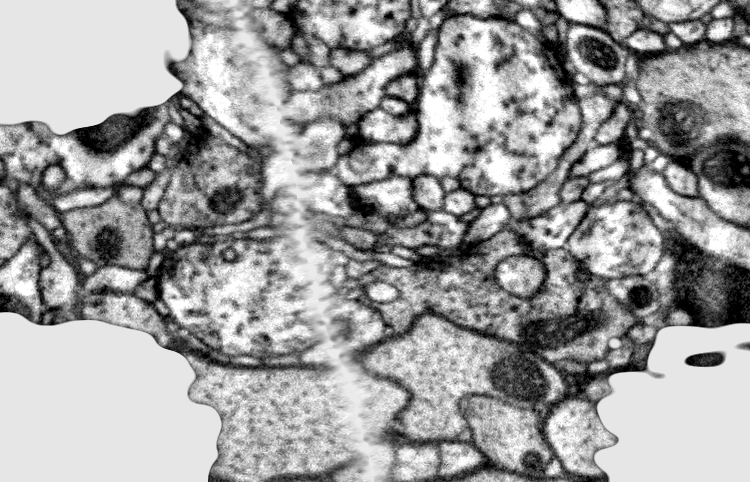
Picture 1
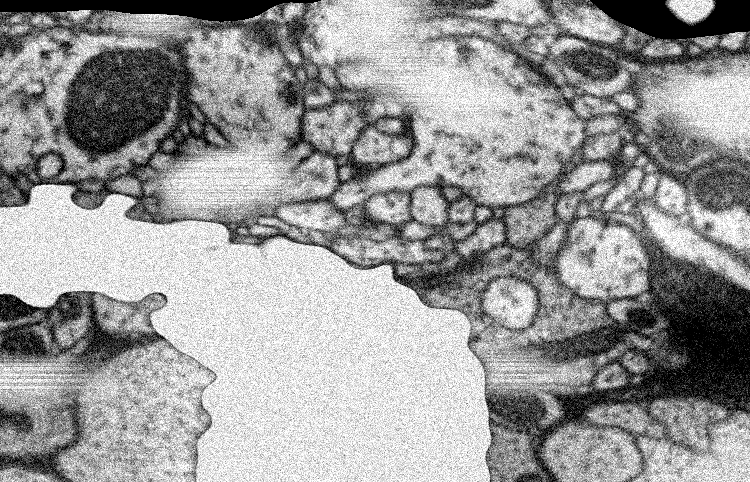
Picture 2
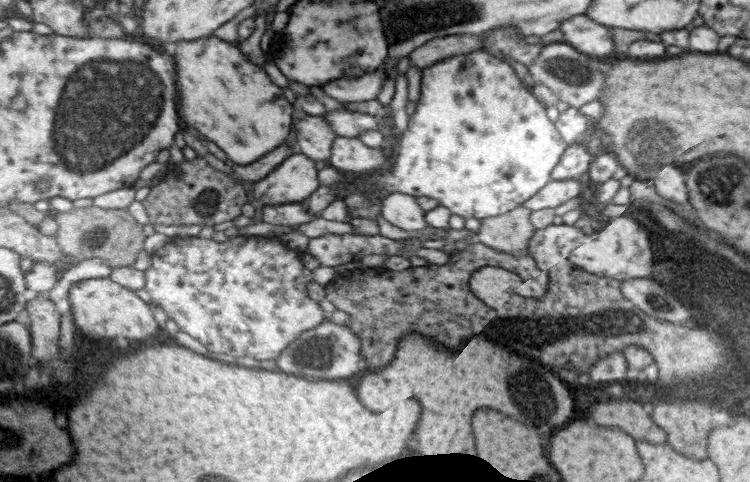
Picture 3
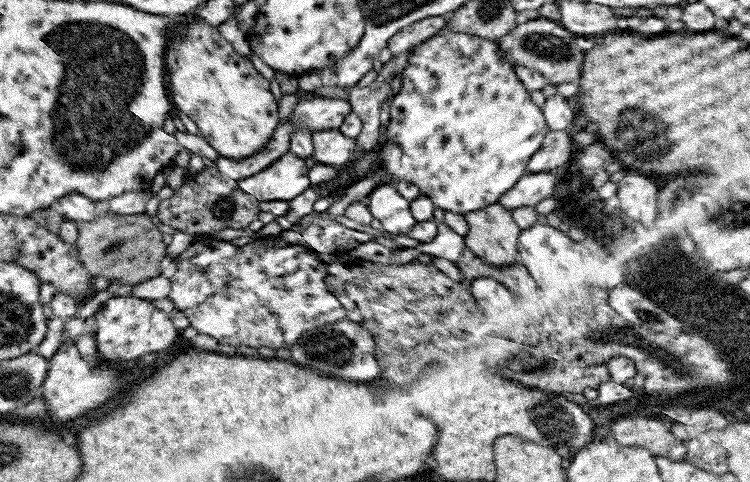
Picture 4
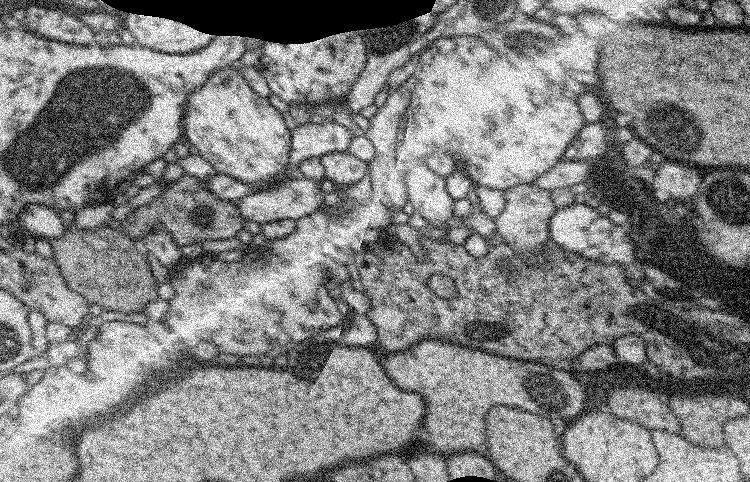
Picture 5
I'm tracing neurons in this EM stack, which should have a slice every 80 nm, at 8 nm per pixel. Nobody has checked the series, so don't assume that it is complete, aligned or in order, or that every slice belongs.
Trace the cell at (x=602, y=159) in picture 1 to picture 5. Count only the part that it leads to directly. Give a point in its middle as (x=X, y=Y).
(x=567, y=173)

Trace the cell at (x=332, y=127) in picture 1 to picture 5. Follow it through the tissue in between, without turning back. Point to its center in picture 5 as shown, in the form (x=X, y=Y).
(x=295, y=199)

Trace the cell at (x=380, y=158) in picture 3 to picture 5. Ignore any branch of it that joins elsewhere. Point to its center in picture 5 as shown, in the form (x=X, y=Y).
(x=341, y=169)

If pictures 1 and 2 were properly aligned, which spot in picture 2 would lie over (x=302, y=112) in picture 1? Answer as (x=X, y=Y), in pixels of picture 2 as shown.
(x=308, y=136)

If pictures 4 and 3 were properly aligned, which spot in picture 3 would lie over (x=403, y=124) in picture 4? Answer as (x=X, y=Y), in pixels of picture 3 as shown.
(x=425, y=142)

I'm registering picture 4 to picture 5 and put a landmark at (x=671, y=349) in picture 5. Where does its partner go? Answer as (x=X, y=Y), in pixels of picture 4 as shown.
(x=655, y=372)

